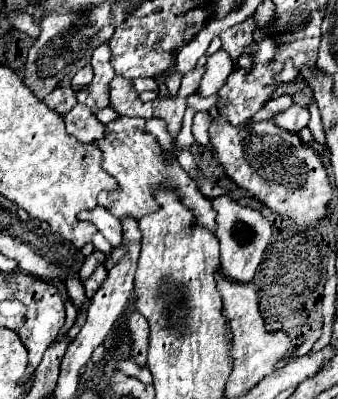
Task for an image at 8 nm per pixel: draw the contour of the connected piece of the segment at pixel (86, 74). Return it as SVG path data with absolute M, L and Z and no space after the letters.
M87 64L83 70L79 70L79 72L75 74L75 78L73 78L71 86L73 86L73 88L79 88L79 86L87 86L87 84L91 82L91 78L93 78L93 70L91 70L91 64Z

